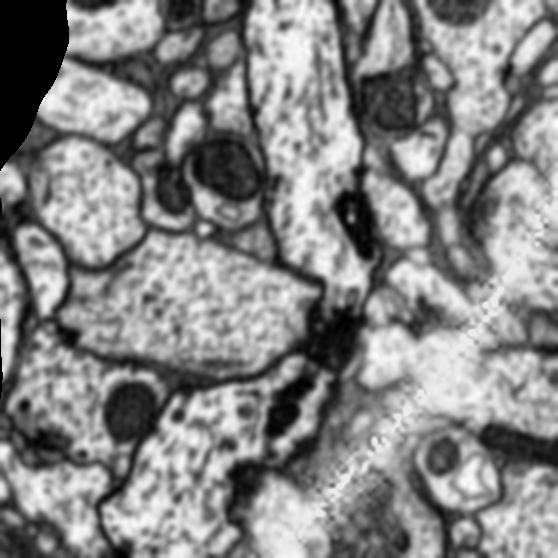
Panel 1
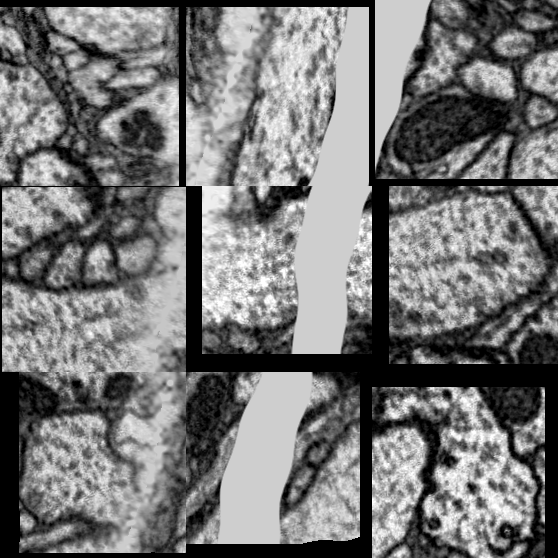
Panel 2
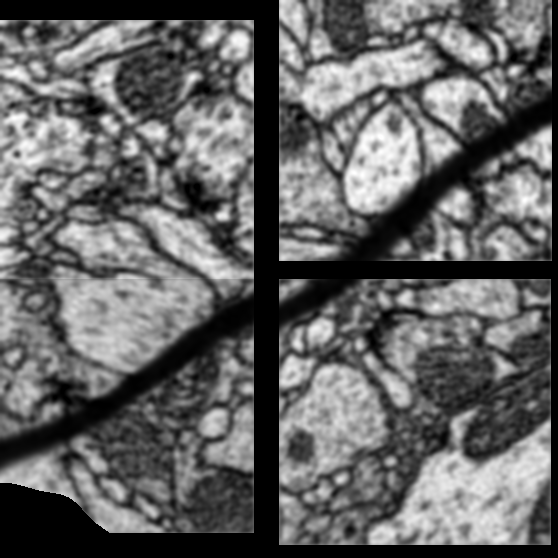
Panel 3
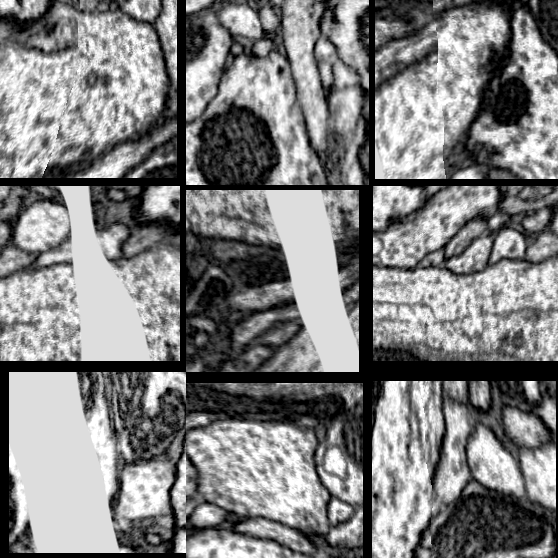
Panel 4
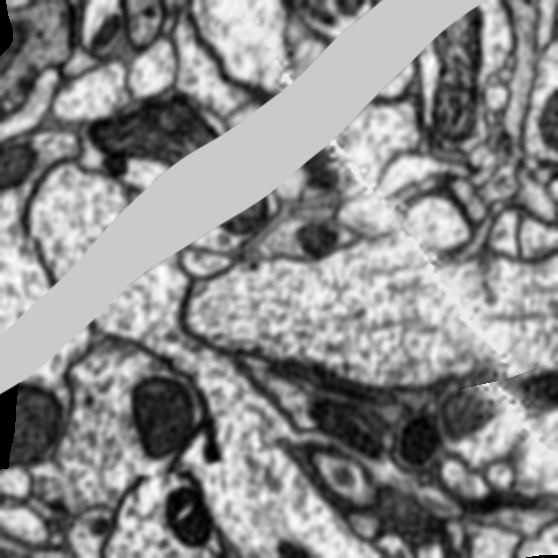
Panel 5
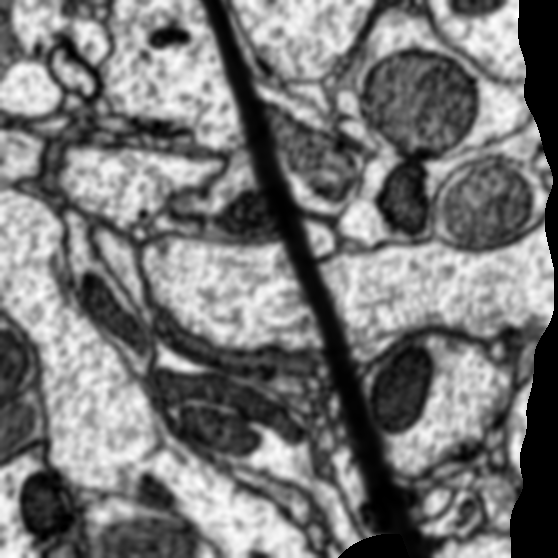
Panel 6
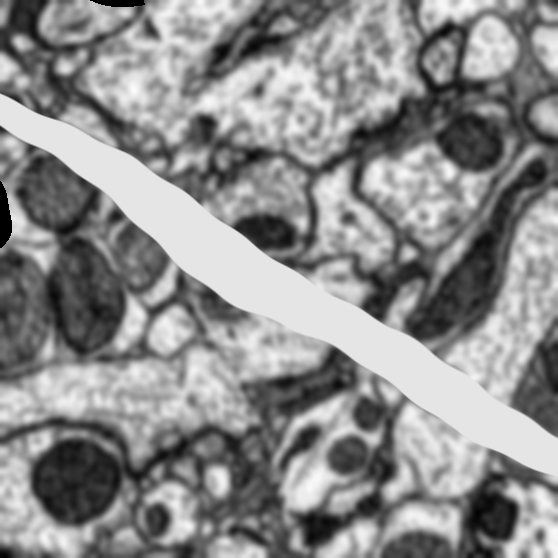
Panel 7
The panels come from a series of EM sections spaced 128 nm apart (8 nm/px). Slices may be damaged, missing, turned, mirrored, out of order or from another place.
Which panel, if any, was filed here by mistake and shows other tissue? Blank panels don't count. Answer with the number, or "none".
3

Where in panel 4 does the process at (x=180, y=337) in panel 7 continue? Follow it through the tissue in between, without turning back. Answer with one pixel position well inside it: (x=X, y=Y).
(x=46, y=225)

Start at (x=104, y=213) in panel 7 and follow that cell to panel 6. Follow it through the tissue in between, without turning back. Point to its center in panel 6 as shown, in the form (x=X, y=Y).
(x=346, y=106)

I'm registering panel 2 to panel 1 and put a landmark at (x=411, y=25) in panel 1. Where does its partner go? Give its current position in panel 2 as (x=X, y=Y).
(x=199, y=12)

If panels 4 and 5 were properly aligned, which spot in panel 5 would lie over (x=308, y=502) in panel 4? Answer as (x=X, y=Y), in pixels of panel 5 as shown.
(x=531, y=472)

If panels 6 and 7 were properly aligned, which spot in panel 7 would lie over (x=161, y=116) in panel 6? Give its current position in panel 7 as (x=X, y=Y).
(x=383, y=114)

